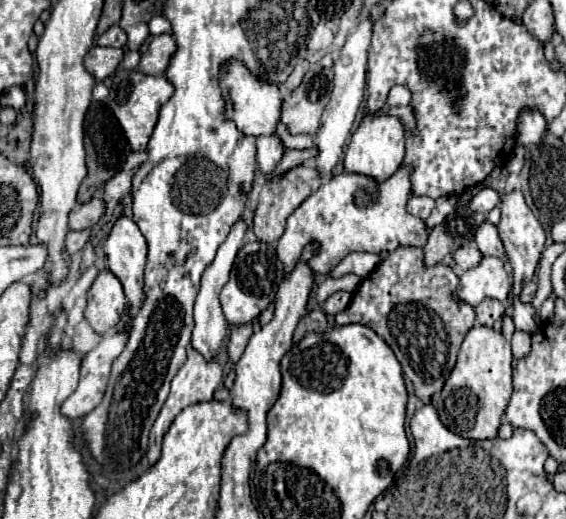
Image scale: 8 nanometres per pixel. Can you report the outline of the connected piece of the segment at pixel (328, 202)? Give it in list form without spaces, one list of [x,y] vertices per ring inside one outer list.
[[[403,163],[399,171],[395,171],[395,175],[383,183],[375,183],[375,179],[367,179],[367,175],[355,175],[347,171],[325,181],[287,219],[287,229],[275,249],[283,263],[285,275],[295,269],[303,249],[309,243],[315,243],[317,247],[317,253],[307,261],[315,275],[327,275],[343,257],[353,251],[381,253],[393,251],[399,245],[423,247],[427,243],[429,231],[425,229],[423,219],[407,213],[407,201],[413,197],[409,175],[411,167]]]

